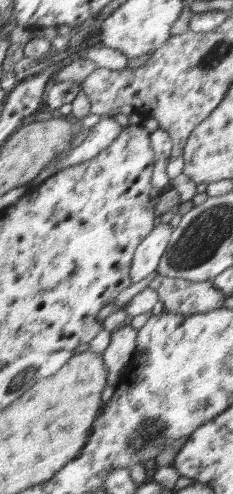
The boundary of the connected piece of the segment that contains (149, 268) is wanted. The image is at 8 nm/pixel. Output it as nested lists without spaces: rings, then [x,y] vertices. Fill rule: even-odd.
[[[161,222],[161,225],[157,225],[144,237],[143,243],[135,251],[132,267],[133,283],[145,279],[151,272],[155,273],[170,240],[172,230],[168,223]]]

